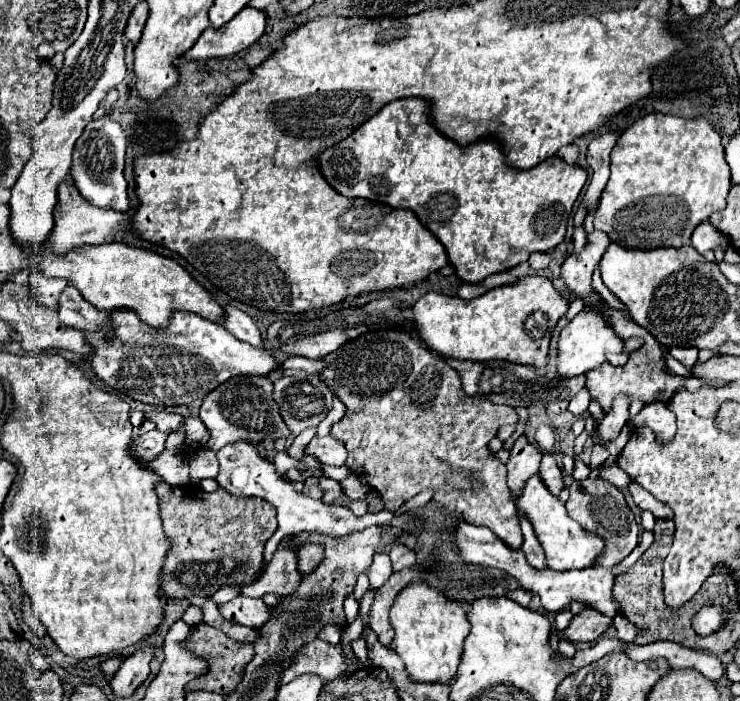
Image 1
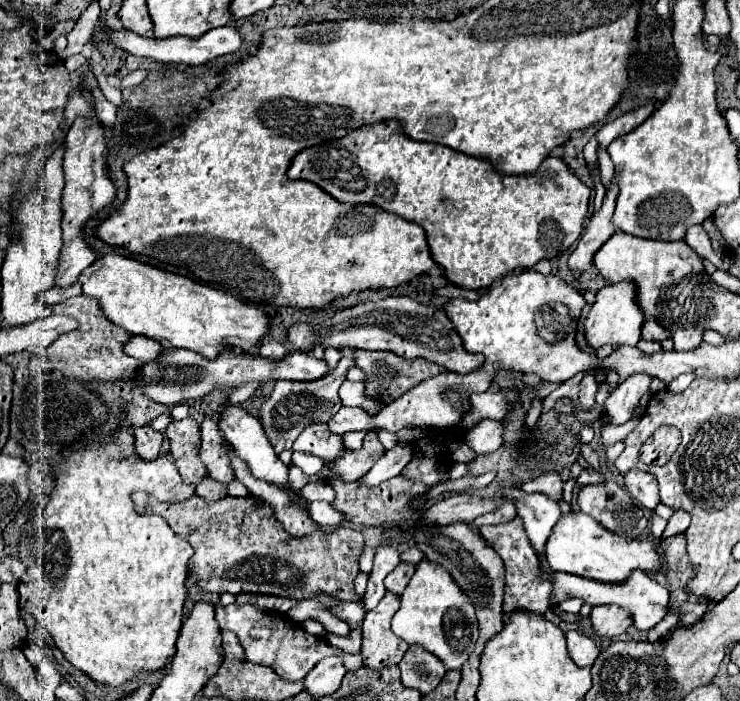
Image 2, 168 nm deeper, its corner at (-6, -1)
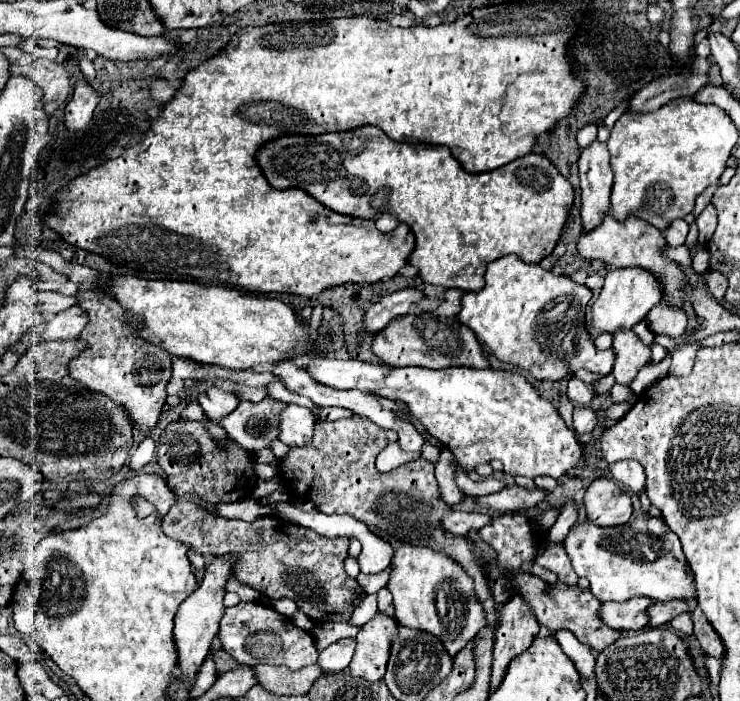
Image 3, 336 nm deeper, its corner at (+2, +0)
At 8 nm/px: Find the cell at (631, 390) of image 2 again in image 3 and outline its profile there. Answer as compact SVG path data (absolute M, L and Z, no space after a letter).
M627 329L617 331L613 335L613 347L615 347L615 383L629 387L631 381L637 377L639 369L649 361L651 349L639 341L639 337Z

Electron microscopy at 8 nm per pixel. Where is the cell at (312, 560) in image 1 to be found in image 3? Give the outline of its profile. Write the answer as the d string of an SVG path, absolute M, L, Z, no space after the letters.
M189 501L175 503L161 517L161 529L165 535L189 545L205 559L237 555L233 579L257 589L269 599L293 599L313 621L347 621L363 599L363 589L343 569L349 549L347 537L327 539L279 517L261 517L251 523L241 519L223 519L205 509L201 511Z

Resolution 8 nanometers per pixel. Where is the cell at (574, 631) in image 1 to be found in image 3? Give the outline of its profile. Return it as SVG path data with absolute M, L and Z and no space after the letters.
M633 597L623 603L603 603L599 617L607 621L611 629L643 629L647 627L647 607L653 603L649 597Z

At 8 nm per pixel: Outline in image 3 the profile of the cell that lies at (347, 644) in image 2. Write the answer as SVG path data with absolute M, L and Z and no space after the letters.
M367 595L367 597L361 601L361 605L351 613L349 623L361 627L361 625L365 625L375 613L377 613L377 599L375 599L375 595Z

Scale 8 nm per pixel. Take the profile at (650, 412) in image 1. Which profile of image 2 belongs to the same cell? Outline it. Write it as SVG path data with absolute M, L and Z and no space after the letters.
M661 426L647 442L641 446L641 460L647 464L665 464L667 458L679 446L679 430L673 426Z

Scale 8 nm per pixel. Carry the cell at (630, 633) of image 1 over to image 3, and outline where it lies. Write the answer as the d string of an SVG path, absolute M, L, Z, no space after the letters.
M679 613L679 617L671 619L667 625L671 629L675 629L675 631L685 633L685 635L691 635L693 633L693 623L691 623L691 615L689 613Z

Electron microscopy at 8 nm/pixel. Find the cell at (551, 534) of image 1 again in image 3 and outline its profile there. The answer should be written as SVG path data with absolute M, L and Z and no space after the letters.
M635 517L619 527L597 527L591 521L577 521L563 541L565 553L579 577L587 577L591 593L603 601L627 601L637 595L651 599L689 599L695 595L695 585L685 573L685 555L677 535L667 527L663 517Z

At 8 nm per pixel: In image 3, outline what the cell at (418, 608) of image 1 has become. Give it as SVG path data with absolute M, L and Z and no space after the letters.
M399 545L391 565L393 571L387 587L393 595L395 619L399 625L437 637L451 657L487 625L483 607L475 597L471 577L449 557L435 553L429 547Z

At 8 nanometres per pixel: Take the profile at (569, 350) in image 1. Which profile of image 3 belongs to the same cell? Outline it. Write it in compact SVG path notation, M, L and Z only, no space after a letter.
M639 267L629 269L613 269L603 283L599 297L595 299L593 311L593 327L599 333L617 333L619 329L631 329L639 321L645 319L647 311L661 301L661 287L649 271Z

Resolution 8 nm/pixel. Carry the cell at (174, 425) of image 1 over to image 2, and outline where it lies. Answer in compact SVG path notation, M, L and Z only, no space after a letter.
M193 418L173 420L167 426L167 438L169 438L169 452L175 460L175 466L187 484L199 484L203 478L209 476L205 464L199 458L201 448L201 434L199 424Z

